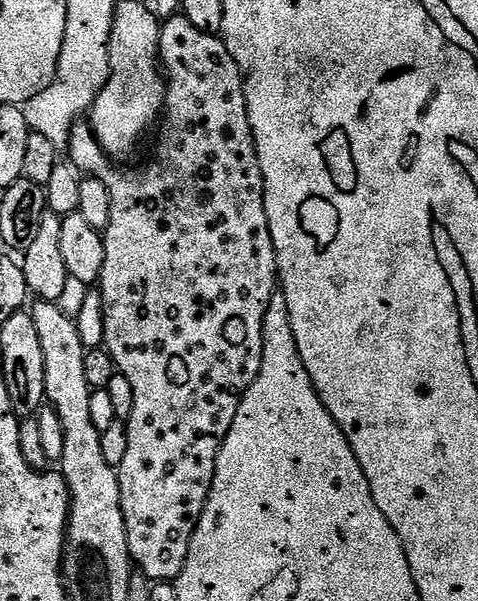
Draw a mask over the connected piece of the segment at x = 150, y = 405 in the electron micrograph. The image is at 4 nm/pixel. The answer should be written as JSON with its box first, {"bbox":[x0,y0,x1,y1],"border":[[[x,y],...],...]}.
{"bbox":[67,16,279,582],"border":[[[183,16],[176,17],[169,19],[166,17],[161,27],[160,59],[167,89],[163,125],[160,127],[161,135],[157,138],[157,162],[149,162],[138,170],[120,170],[117,167],[120,165],[115,164],[114,159],[105,153],[99,140],[93,135],[93,127],[85,120],[74,124],[73,137],[69,139],[67,147],[68,161],[72,162],[82,175],[103,180],[103,184],[107,184],[107,192],[111,192],[111,220],[103,231],[105,259],[99,283],[101,312],[105,319],[103,346],[113,357],[117,374],[125,377],[133,389],[133,407],[129,410],[129,418],[127,417],[127,456],[123,456],[123,464],[116,467],[116,472],[123,520],[127,528],[129,555],[140,573],[148,576],[152,582],[176,581],[182,572],[183,564],[186,563],[191,536],[203,516],[209,499],[209,490],[213,486],[215,464],[221,451],[221,443],[231,432],[231,424],[235,420],[245,391],[259,376],[263,360],[263,320],[267,316],[267,308],[273,295],[279,290],[277,253],[271,240],[271,228],[267,224],[263,172],[259,168],[259,156],[247,116],[245,80],[241,77],[241,69],[239,64],[235,64],[231,52],[227,52],[224,41],[218,35],[199,32],[199,28],[191,24],[191,20]]]}

